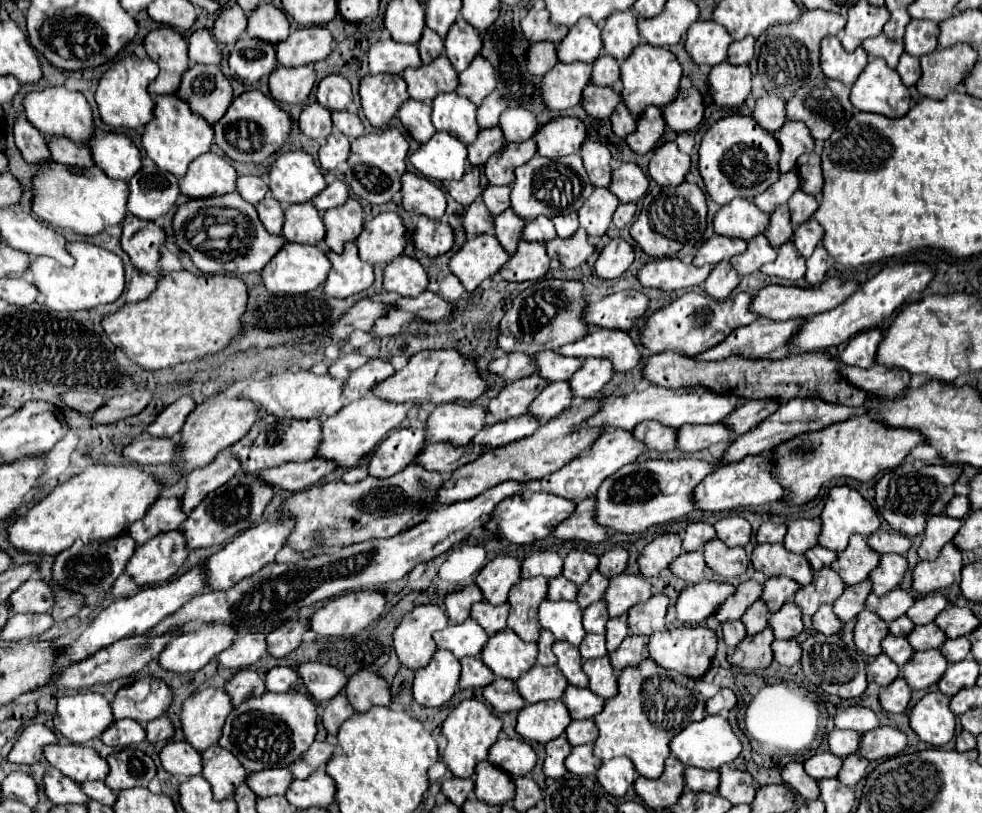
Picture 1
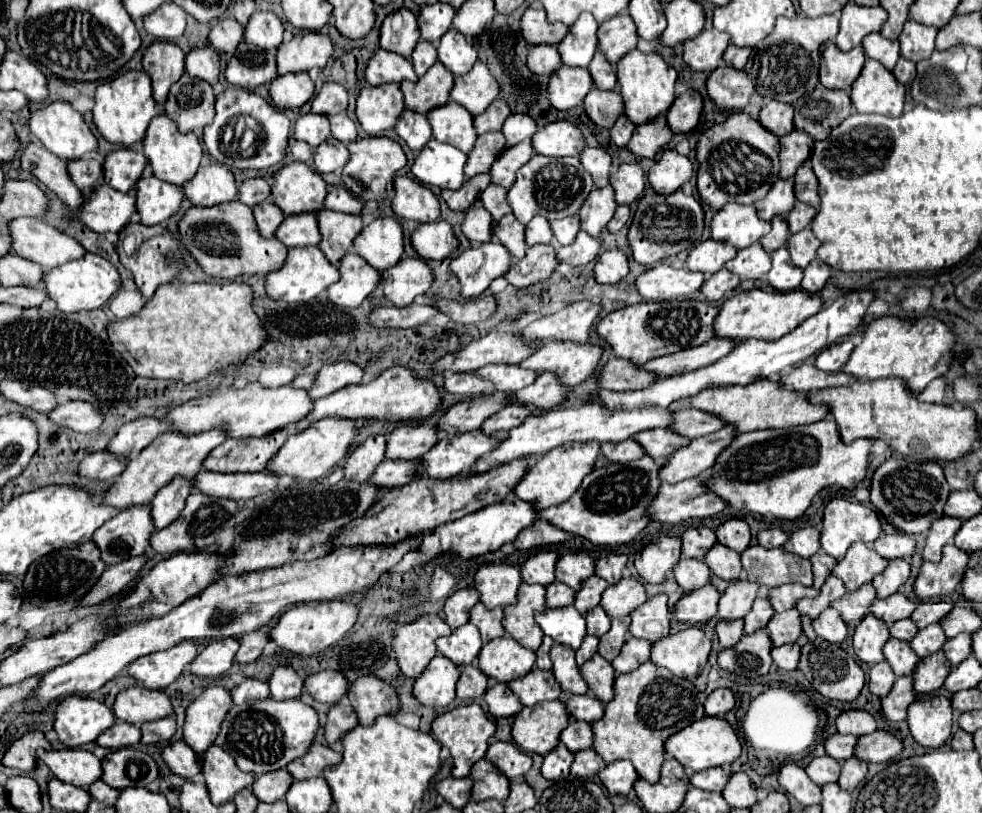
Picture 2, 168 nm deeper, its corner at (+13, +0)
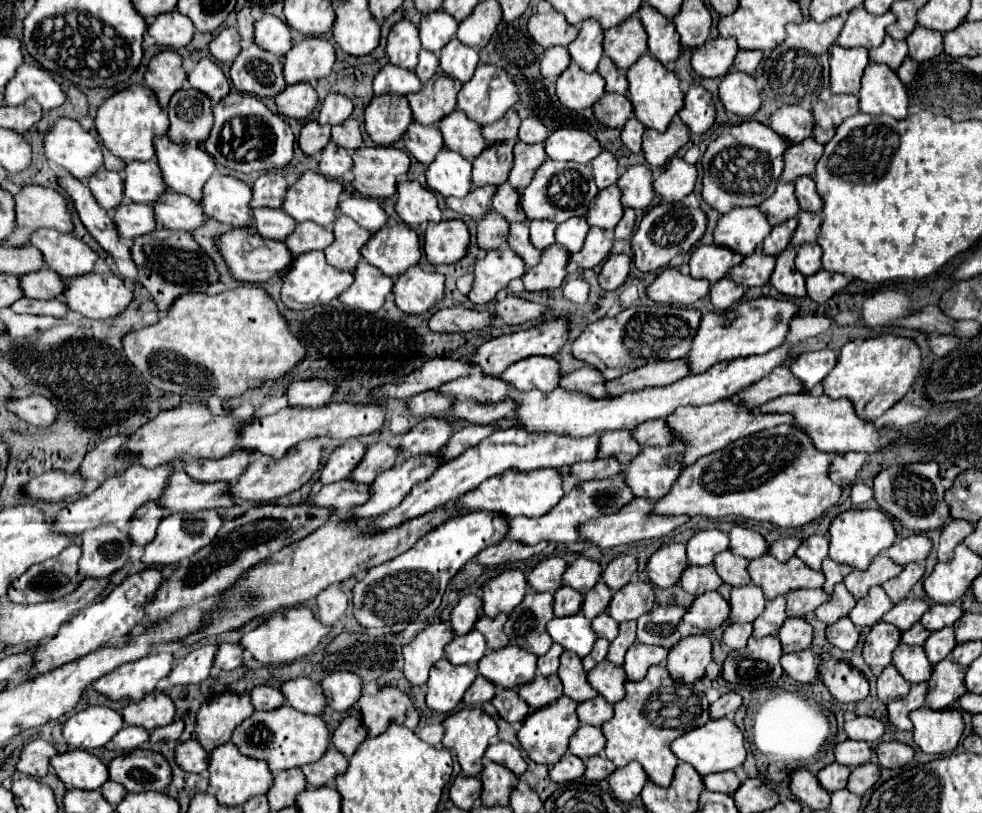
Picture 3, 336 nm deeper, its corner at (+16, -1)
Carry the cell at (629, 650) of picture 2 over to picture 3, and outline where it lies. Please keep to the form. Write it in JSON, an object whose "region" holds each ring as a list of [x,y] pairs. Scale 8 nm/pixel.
{"region":[[[634,643],[628,653],[626,653],[626,659],[624,659],[624,671],[626,671],[626,677],[630,681],[640,681],[644,679],[646,671],[650,665],[658,665],[658,663],[664,663],[666,659],[666,653],[668,649],[664,647],[658,647],[658,645],[642,645],[642,643]]]}

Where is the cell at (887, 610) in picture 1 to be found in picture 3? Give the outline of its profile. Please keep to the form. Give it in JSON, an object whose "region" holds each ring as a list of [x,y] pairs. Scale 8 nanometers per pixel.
{"region":[[[906,597],[896,603],[888,613],[884,613],[884,621],[896,625],[900,631],[906,631],[912,623],[920,621],[920,615],[928,609],[928,605],[916,597]]]}

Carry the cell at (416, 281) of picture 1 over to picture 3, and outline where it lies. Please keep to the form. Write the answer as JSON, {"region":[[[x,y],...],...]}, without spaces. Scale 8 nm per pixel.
{"region":[[[420,265],[410,267],[394,279],[394,301],[404,313],[424,313],[444,293],[444,275],[424,271]]]}

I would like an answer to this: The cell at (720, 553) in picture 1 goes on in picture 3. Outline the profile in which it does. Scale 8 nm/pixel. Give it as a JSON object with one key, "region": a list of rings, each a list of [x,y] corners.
{"region":[[[722,551],[714,557],[714,567],[716,567],[716,573],[722,577],[722,581],[730,583],[732,587],[750,583],[748,573],[746,573],[748,559],[744,557],[736,557],[730,551]]]}

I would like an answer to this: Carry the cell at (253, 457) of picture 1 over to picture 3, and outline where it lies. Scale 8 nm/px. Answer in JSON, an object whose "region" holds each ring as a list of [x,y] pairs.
{"region":[[[234,451],[222,459],[194,459],[186,465],[186,473],[198,481],[226,481],[234,483],[248,467],[252,451]]]}

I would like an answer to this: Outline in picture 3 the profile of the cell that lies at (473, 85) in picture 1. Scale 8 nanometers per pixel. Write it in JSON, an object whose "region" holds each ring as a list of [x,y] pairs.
{"region":[[[480,63],[474,77],[458,93],[458,109],[480,125],[494,123],[516,103],[516,85],[496,65]]]}

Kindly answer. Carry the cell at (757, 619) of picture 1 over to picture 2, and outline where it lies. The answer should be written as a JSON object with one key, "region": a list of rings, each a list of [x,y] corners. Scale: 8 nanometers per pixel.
{"region":[[[757,598],[751,612],[745,616],[745,634],[753,634],[755,630],[763,630],[771,616],[775,614],[771,602],[767,598]]]}

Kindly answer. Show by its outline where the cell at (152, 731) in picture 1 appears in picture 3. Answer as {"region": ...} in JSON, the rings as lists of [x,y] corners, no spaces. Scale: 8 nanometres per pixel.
{"region":[[[176,717],[170,725],[158,727],[156,731],[150,731],[150,743],[158,743],[158,741],[176,741],[180,737],[184,729],[184,723]]]}

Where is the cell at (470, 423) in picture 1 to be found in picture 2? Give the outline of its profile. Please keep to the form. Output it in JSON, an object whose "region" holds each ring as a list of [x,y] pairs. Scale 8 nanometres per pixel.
{"region":[[[397,426],[387,440],[387,460],[413,460],[439,442],[435,426]]]}

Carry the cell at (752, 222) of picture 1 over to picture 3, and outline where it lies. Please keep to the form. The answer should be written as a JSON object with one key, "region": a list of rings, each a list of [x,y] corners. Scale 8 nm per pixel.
{"region":[[[734,207],[718,219],[714,243],[750,255],[770,233],[772,225],[764,219],[758,207]]]}

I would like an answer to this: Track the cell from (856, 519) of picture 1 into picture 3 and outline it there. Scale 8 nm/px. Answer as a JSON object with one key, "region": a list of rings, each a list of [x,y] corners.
{"region":[[[848,509],[840,513],[832,523],[830,523],[830,551],[828,557],[836,563],[844,563],[856,569],[868,567],[874,555],[882,553],[894,543],[896,531],[890,523],[890,517],[884,515],[878,509]]]}

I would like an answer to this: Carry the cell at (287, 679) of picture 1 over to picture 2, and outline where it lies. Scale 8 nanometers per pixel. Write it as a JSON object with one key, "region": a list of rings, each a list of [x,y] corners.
{"region":[[[275,668],[271,680],[271,698],[273,700],[295,700],[305,690],[305,680],[293,668]]]}

